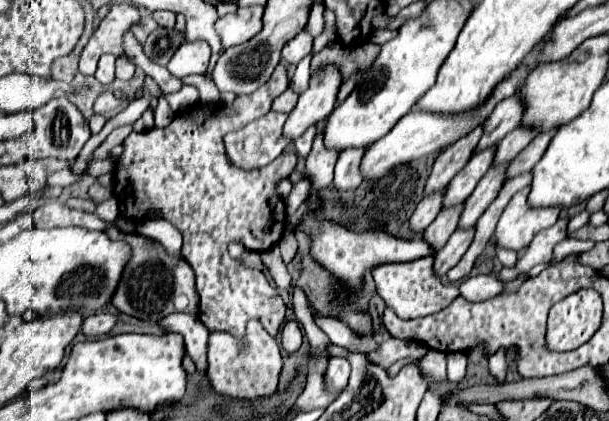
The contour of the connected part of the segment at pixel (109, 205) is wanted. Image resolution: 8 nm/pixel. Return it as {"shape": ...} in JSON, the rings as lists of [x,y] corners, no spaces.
{"shape":[[[111,196],[109,200],[105,200],[105,202],[101,202],[99,206],[97,206],[97,210],[95,210],[95,216],[99,218],[99,220],[115,220],[117,218],[117,214],[119,214],[119,210],[117,210],[117,198],[115,196]]]}

